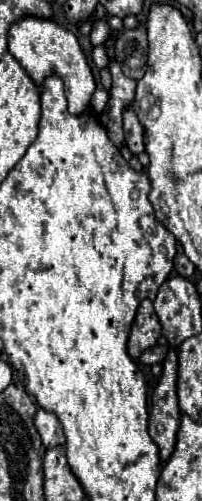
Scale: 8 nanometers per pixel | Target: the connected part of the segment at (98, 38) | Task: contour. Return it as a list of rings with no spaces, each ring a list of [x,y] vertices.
[[[101,18],[101,20],[97,20],[95,24],[93,24],[93,30],[91,30],[91,44],[93,46],[99,46],[99,44],[105,44],[105,40],[107,40],[107,36],[109,36],[109,32],[111,32],[111,26],[107,24],[107,20],[105,18]]]

